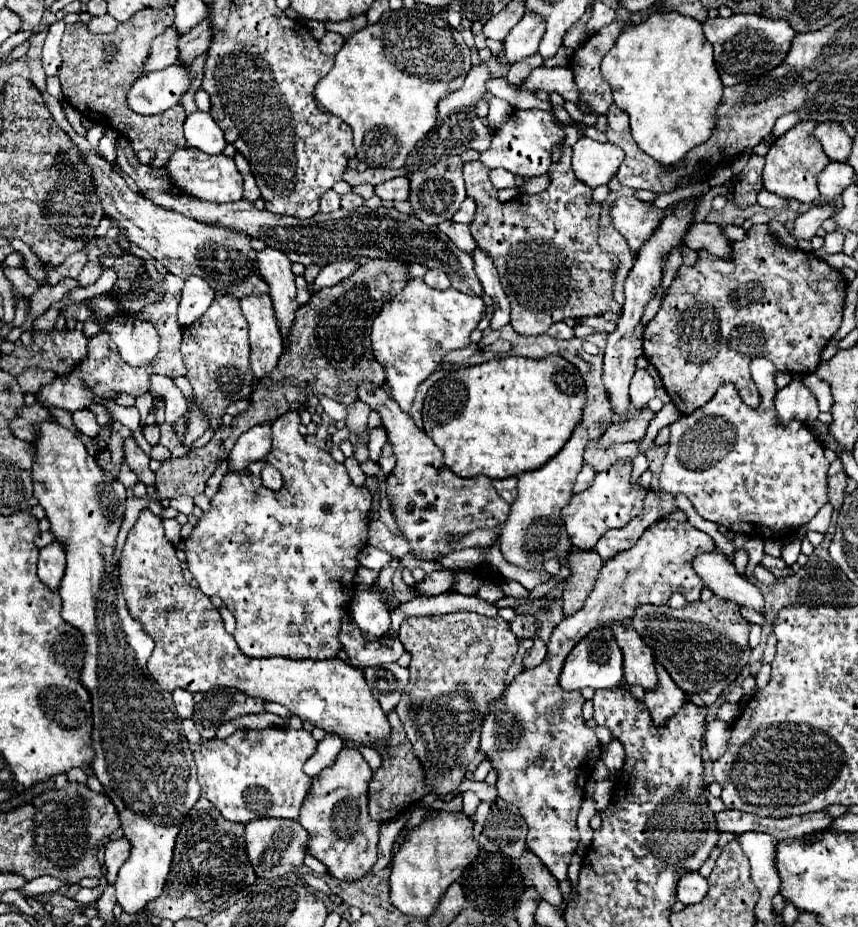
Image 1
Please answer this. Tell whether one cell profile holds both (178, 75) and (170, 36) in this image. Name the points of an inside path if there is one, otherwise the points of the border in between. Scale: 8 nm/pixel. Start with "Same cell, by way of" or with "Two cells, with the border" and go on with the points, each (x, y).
Two cells, with the border (143, 75), (148, 75), (150, 72), (155, 72), (156, 70), (162, 68), (167, 68), (168, 66), (171, 66), (172, 64), (175, 64), (178, 61)

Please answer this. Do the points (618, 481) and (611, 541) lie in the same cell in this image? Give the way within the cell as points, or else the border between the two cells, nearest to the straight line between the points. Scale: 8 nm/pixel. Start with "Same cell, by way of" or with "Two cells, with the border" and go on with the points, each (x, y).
Two cells, with the border (594, 549), (598, 540), (606, 532), (611, 531), (611, 529), (625, 528), (626, 524), (629, 524), (640, 514), (647, 491)

